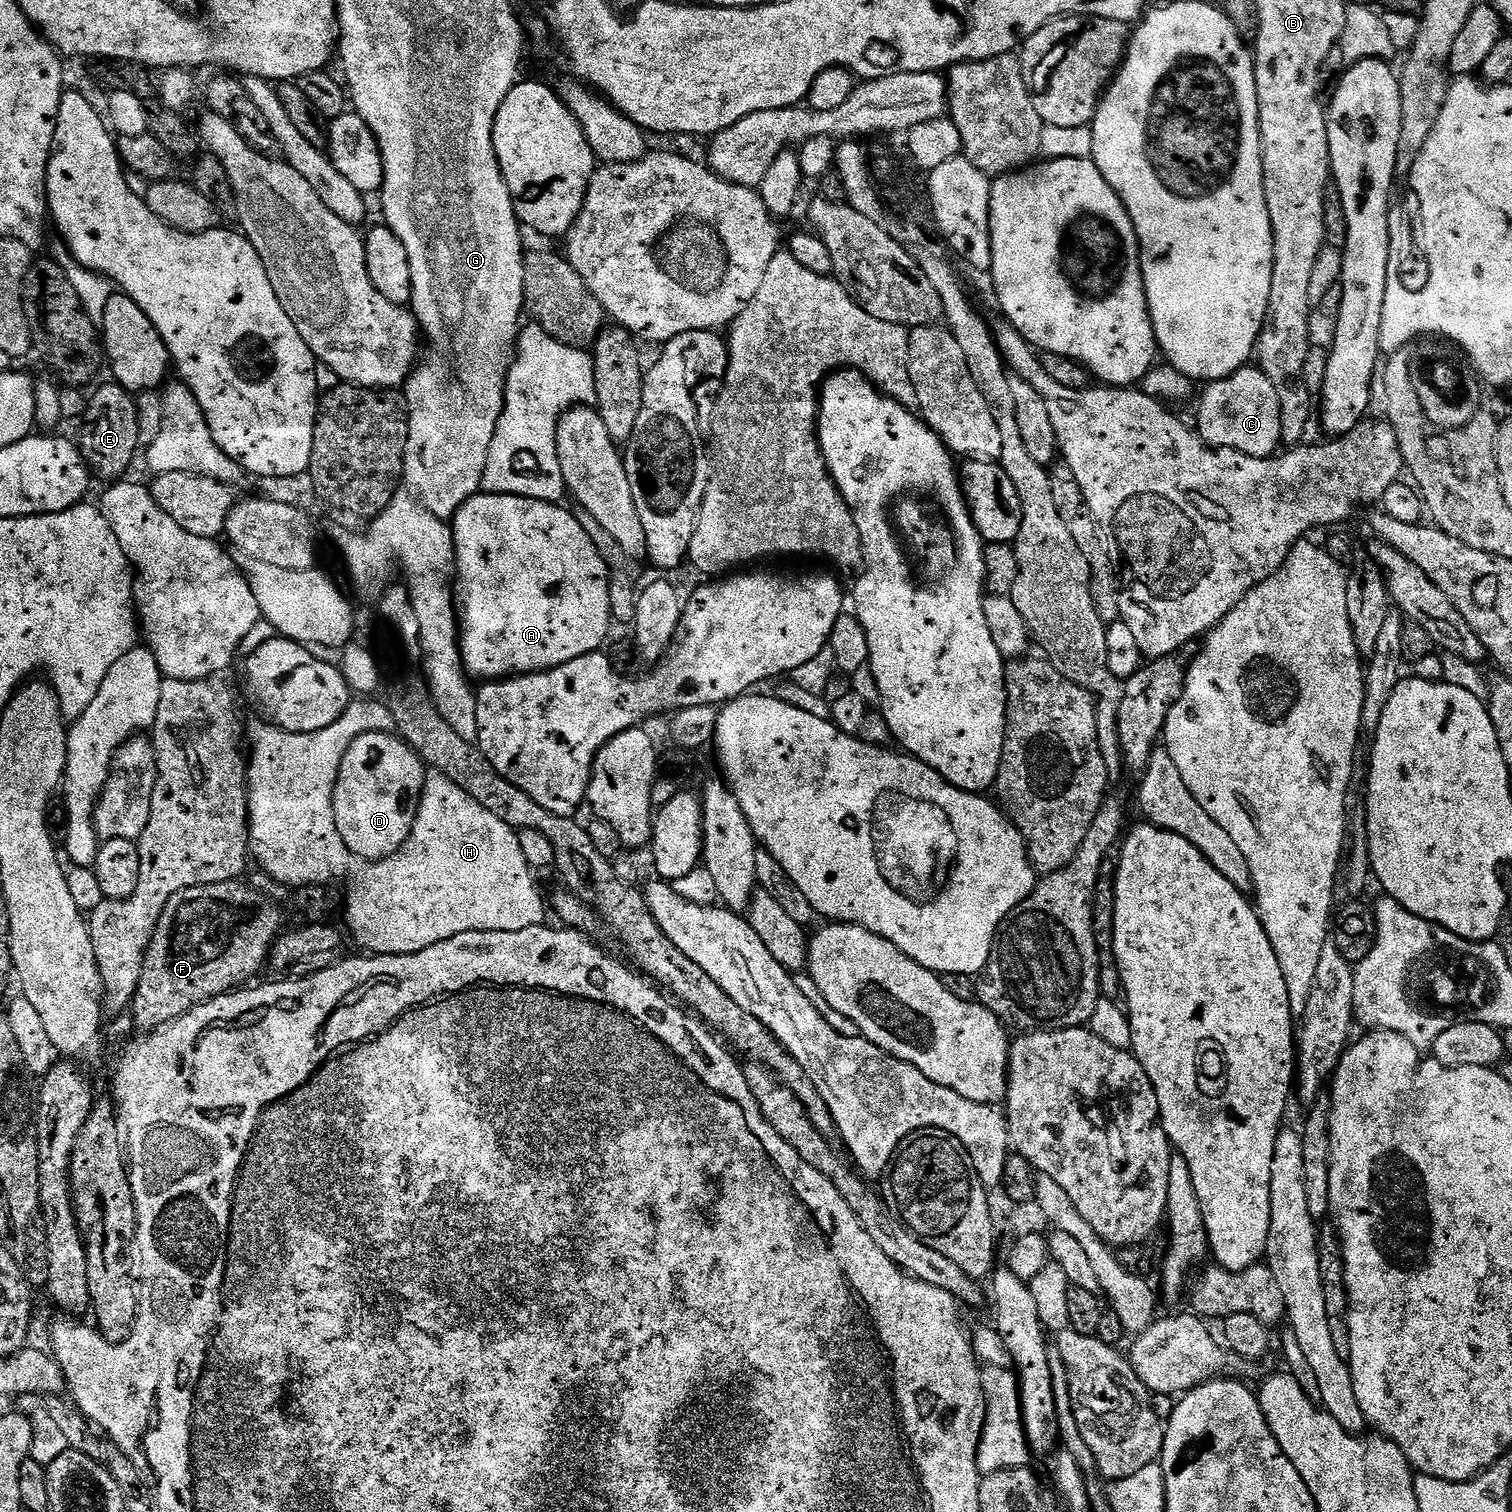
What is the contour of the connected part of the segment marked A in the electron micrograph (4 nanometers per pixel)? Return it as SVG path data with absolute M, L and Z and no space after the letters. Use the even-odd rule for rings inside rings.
M481 491L471 496L450 521L452 540L456 543L456 562L454 565L455 591L458 593L458 624L462 631L460 637L460 653L464 656L464 670L469 677L480 682L503 680L514 676L527 676L530 672L548 672L551 668L562 666L566 662L574 662L574 658L582 658L591 652L599 652L609 643L608 631L614 627L611 610L609 587L609 571L602 558L590 542L590 534L578 522L576 512L567 512L560 504L551 504L545 500L531 500L525 496L510 494L494 494Z

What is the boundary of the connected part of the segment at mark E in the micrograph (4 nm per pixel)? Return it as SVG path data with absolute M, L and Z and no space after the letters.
M107 382L88 400L84 408L84 425L78 435L80 453L88 462L89 473L100 480L120 480L128 472L128 467L136 460L136 451L142 448L138 434L138 414L136 413L136 396L115 382Z

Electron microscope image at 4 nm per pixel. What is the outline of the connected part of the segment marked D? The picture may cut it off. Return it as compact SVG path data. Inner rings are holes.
M377 730L354 738L342 758L334 786L334 822L338 826L338 834L342 834L342 842L346 842L348 849L367 860L381 860L402 847L412 832L416 808L424 789L424 761L399 735L389 732Z

